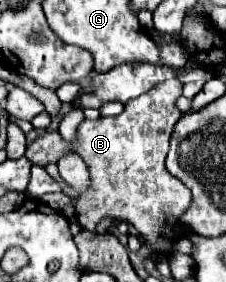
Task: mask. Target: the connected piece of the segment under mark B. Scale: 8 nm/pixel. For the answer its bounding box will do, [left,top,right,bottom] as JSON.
[25,80,191,250]

